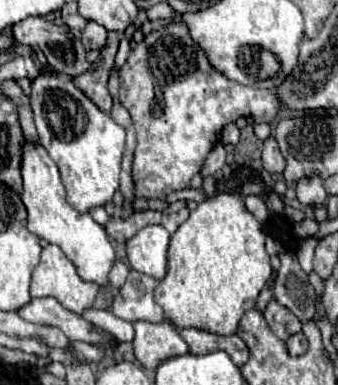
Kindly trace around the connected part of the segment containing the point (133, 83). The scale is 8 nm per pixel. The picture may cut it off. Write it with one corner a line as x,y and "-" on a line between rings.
170,23
144,37
134,49
128,61
120,69
120,103
130,111
136,127
136,151
132,177
136,187
136,197
166,199
170,191
190,187
192,177
200,171
206,155
220,139
220,131
226,123
236,121
238,117
248,117
256,123
270,123
280,103
270,89
254,89
226,79
222,73
214,71
208,63
204,51
190,39
190,33
184,23

